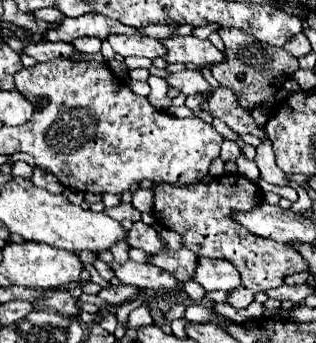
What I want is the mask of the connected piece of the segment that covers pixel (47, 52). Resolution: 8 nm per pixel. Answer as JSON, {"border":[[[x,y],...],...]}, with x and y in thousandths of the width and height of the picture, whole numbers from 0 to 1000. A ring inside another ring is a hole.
{"border":[[[114,122],[70,146],[76,157],[101,163],[114,181],[152,181],[165,169],[222,169],[228,157],[247,157],[228,128],[203,128],[203,122]]]}

